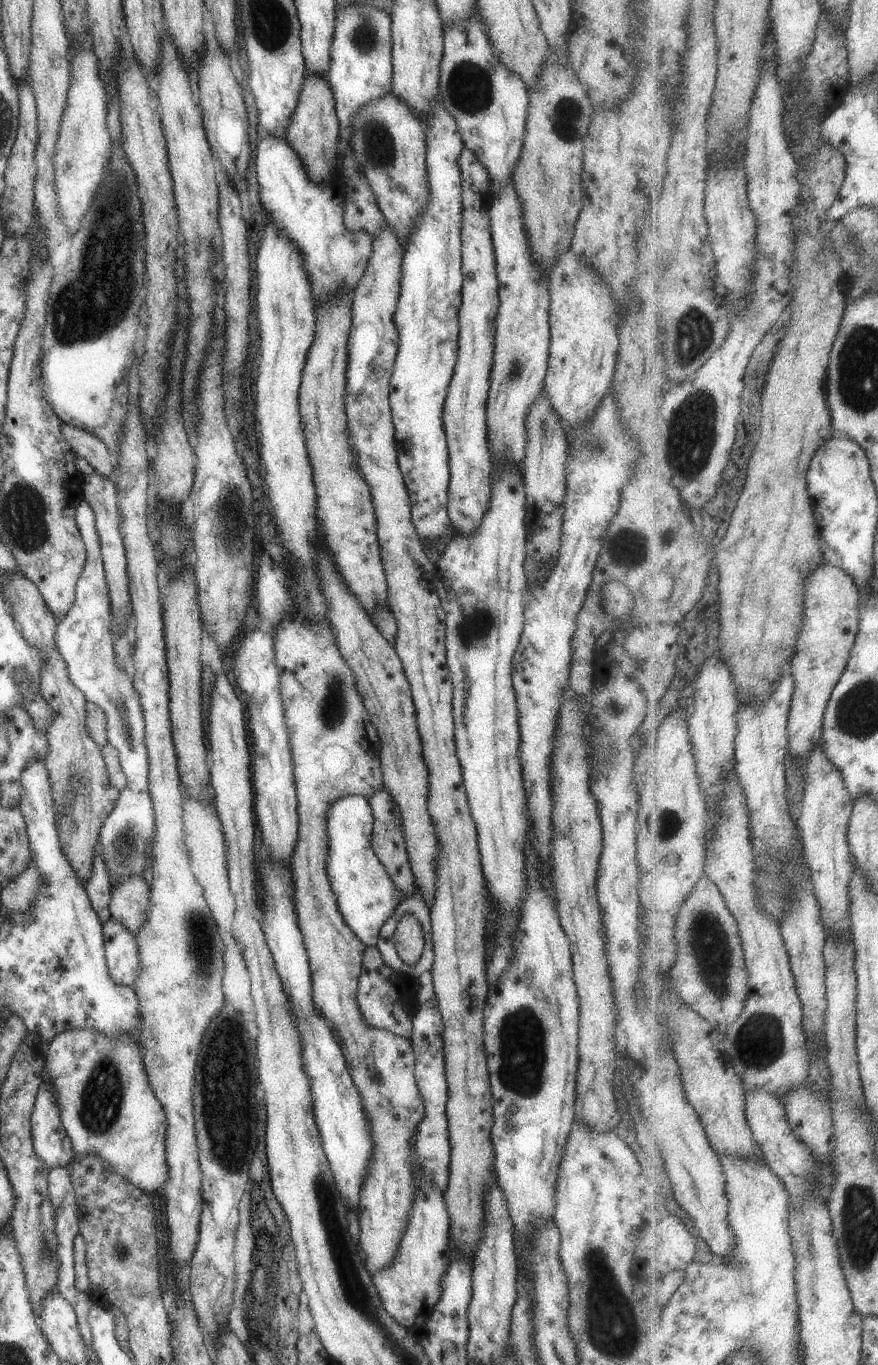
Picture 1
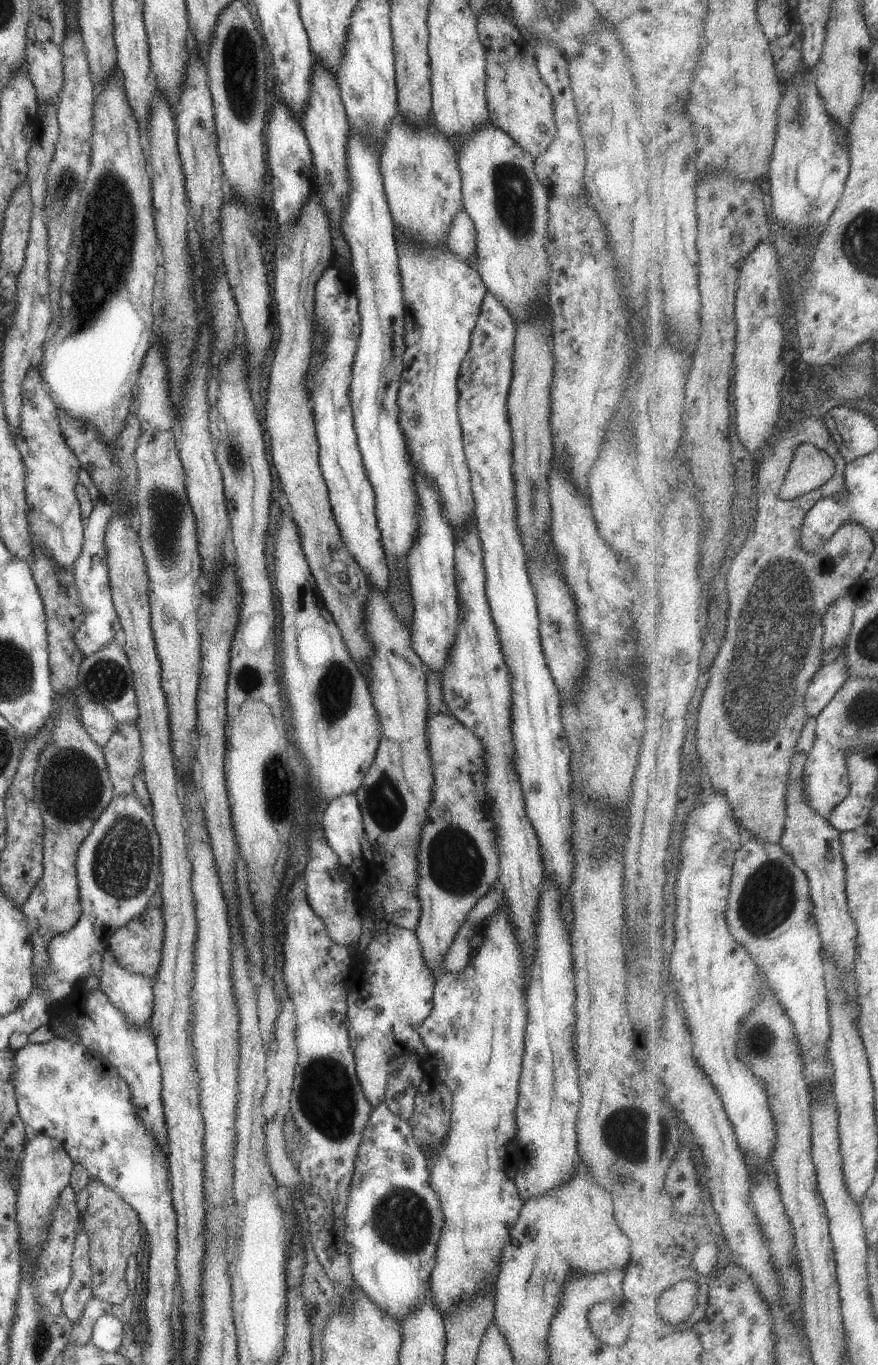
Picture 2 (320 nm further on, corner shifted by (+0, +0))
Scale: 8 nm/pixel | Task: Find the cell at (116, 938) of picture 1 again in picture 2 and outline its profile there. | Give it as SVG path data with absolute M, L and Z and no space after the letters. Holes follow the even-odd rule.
M107 948L102 956L102 971L98 980L98 989L124 1014L130 1025L140 1028L148 1022L153 1006L153 982L150 979L125 972Z

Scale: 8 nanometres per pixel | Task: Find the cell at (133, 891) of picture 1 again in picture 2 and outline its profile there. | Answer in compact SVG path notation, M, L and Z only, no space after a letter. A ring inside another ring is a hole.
M161 909L147 910L142 916L133 918L110 936L108 950L115 962L125 969L125 972L147 977L154 982L160 963L163 935L164 920Z

